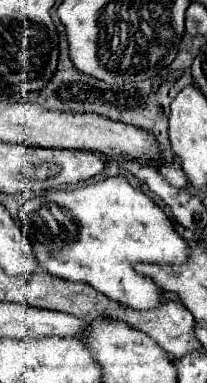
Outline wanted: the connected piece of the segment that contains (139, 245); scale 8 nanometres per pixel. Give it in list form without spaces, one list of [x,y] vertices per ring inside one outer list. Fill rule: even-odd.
[[[107,177],[97,183],[49,191],[43,197],[27,201],[21,209],[23,217],[23,235],[29,239],[37,263],[51,275],[67,281],[83,281],[107,295],[109,299],[127,305],[131,309],[155,309],[157,305],[167,303],[167,293],[157,287],[149,277],[139,275],[133,267],[137,263],[149,265],[185,265],[189,261],[189,245],[175,231],[173,221],[165,211],[155,205],[145,193],[133,189],[125,177]]]

